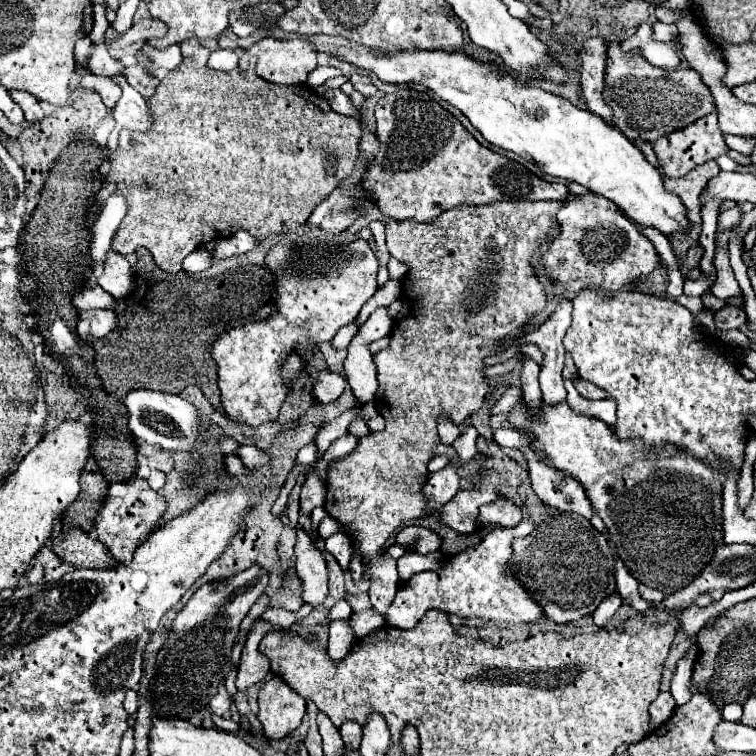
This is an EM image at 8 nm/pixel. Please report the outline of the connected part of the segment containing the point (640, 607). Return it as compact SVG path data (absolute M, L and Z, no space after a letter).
M616 554L616 584L618 584L618 592L620 592L622 600L628 602L636 612L646 612L650 608L650 602L642 600L642 596L638 594L636 578L626 570L626 566L618 554Z

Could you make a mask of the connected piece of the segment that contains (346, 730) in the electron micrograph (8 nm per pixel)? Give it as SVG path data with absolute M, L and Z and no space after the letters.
M344 722L340 726L340 734L342 734L342 740L346 744L346 750L358 748L360 740L362 740L362 726L358 722Z

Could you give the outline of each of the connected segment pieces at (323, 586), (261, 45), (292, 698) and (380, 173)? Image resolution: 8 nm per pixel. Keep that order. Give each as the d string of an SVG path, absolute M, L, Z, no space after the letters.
M296 526L296 572L302 578L304 602L318 606L328 594L328 570L326 560L308 538L302 526Z
M262 38L252 48L244 50L244 54L240 56L238 70L248 72L250 68L260 78L270 80L274 84L302 84L306 82L306 76L316 68L316 48L304 38L290 38L290 40Z
M286 686L286 694L280 690L262 690L258 704L258 720L262 724L262 732L270 740L284 738L294 732L306 714L306 700L290 686Z
M398 88L394 94L386 94L378 100L376 104L376 134L380 138L380 150L376 154L376 160L372 162L370 166L370 174L366 174L366 182L362 182L362 186L366 186L366 190L370 190L374 196L376 196L376 206L392 220L418 220L418 222L434 222L442 212L450 210L450 208L456 208L456 206L462 206L462 204L472 204L472 206L478 206L478 204L492 204L492 202L500 202L500 200L566 200L568 196L568 186L566 184L560 184L560 182L546 182L542 180L540 176L532 174L528 168L524 168L520 162L516 160L510 160L486 146L482 146L462 124L456 116L452 116L446 108L442 108L436 100L432 100L426 92L416 92L412 88Z

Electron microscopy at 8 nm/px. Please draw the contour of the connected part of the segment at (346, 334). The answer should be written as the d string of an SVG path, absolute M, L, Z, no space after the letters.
M352 322L350 326L344 326L342 330L338 330L338 334L334 336L334 340L332 340L332 348L334 350L346 350L348 348L348 344L350 344L350 340L354 338L354 334L356 334L356 322Z

